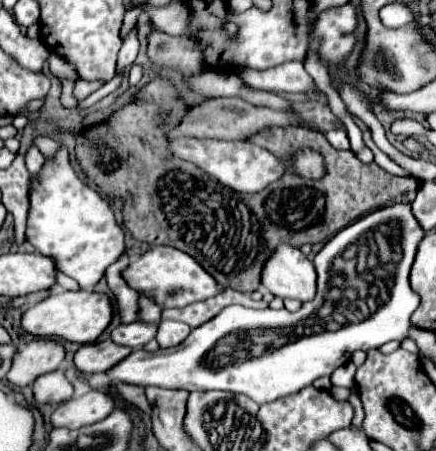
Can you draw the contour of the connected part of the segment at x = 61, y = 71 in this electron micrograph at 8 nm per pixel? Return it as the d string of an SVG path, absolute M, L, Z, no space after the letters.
M55 54L49 56L49 70L51 70L51 74L55 74L57 78L73 78L73 80L79 78L77 72L75 72L75 68L71 68L61 56L55 56Z

